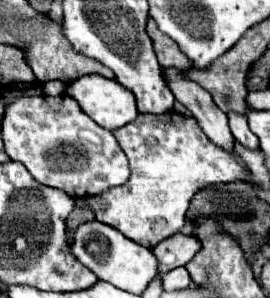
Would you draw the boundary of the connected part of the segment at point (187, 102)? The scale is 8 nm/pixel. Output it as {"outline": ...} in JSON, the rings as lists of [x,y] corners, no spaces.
{"outline":[[[164,69],[164,75],[176,101],[180,101],[186,109],[192,111],[192,117],[198,121],[206,137],[214,145],[226,151],[234,151],[234,137],[228,127],[228,117],[216,107],[210,93],[204,91],[200,85],[186,81],[182,77],[182,71],[178,69]]]}

